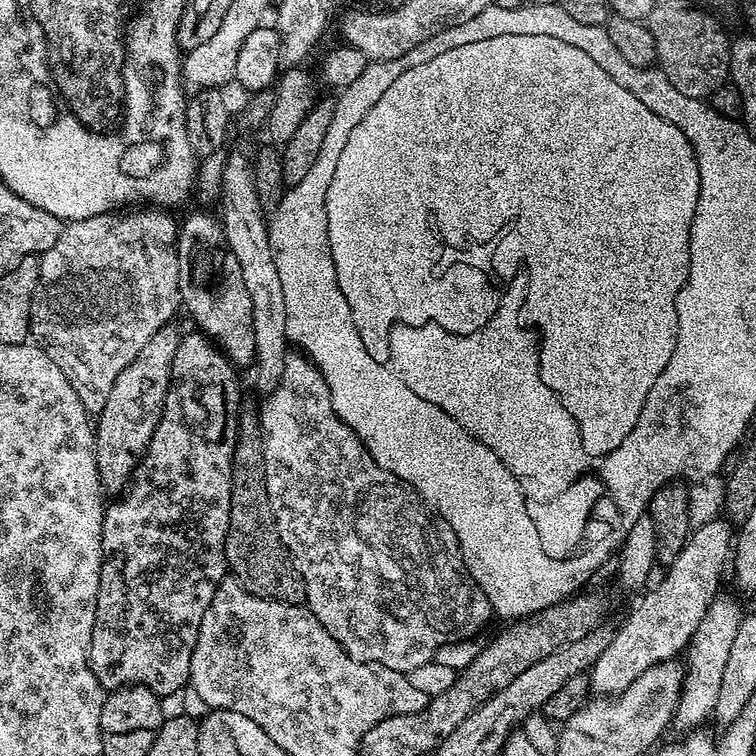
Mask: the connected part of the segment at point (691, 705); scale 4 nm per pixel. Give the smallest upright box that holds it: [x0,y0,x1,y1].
[671,594,742,734]

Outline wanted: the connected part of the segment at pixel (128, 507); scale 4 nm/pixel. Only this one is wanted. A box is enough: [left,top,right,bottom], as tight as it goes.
[88,330,240,698]

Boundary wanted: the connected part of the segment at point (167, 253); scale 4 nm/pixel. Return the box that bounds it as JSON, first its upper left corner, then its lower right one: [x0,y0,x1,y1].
[30,206,181,414]

